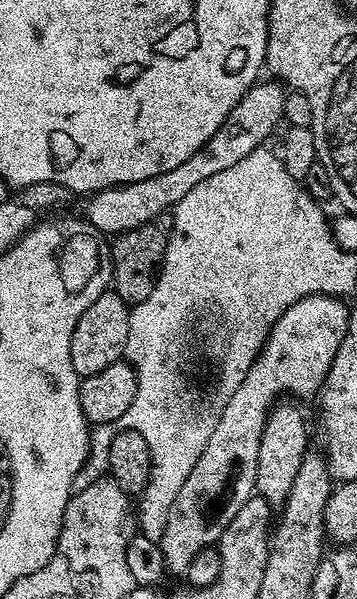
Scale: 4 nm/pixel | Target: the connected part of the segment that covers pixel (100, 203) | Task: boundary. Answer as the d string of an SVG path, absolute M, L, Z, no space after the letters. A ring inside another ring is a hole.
M266 79L259 81L249 88L225 118L224 124L203 147L183 161L178 168L161 173L157 177L147 178L144 181L128 183L123 187L112 187L107 190L94 192L88 199L86 220L102 234L117 235L123 231L130 231L152 224L161 213L165 214L177 206L200 181L231 169L244 157L260 150L264 143L282 122L285 111L286 90L277 81Z

